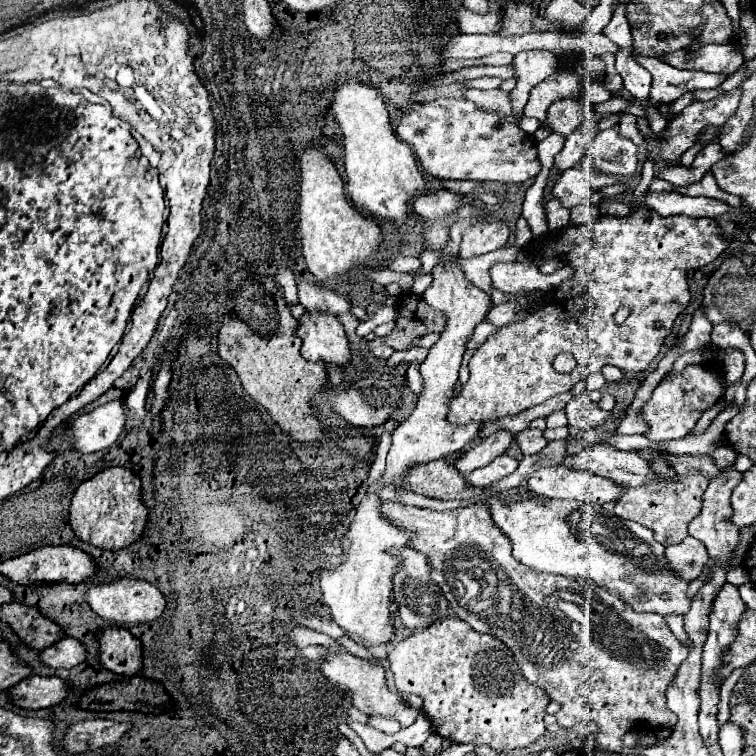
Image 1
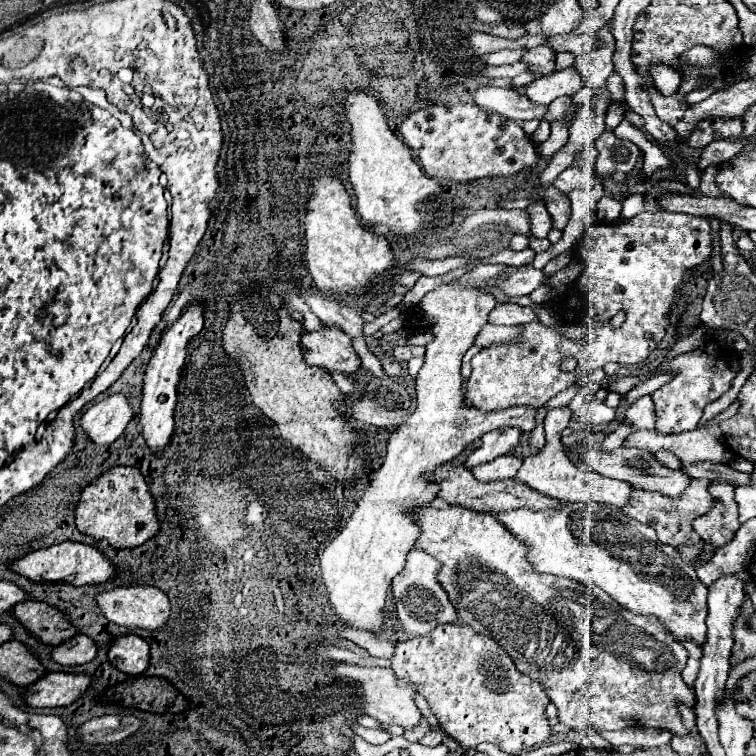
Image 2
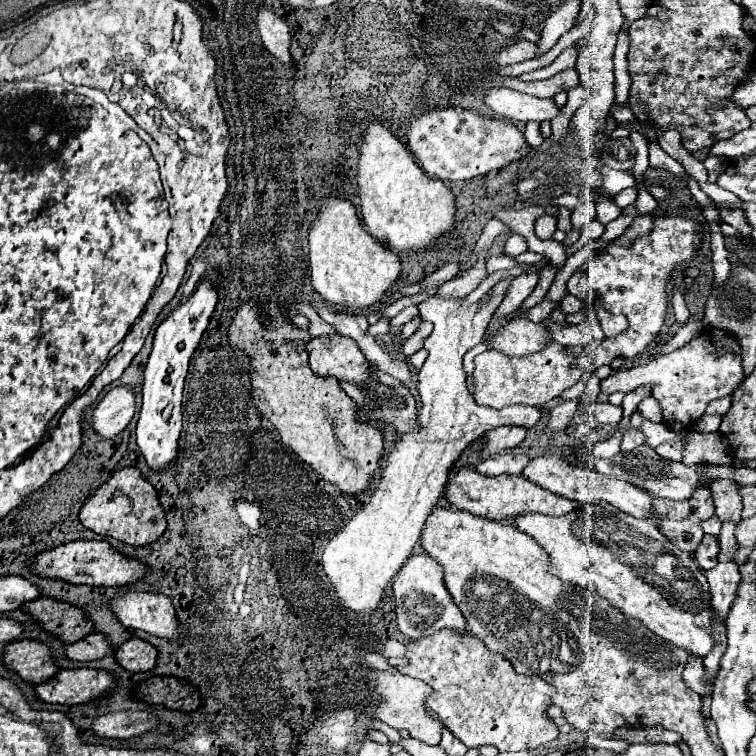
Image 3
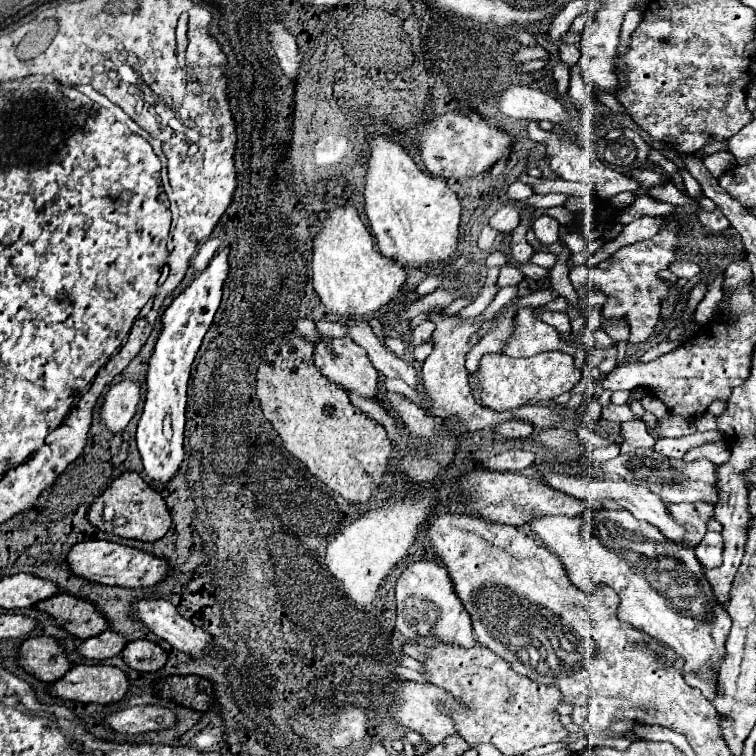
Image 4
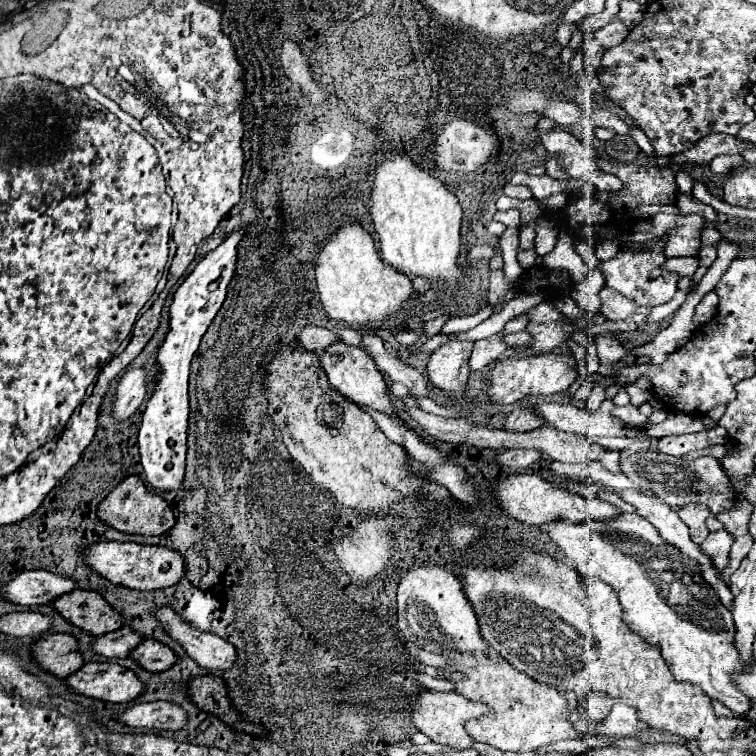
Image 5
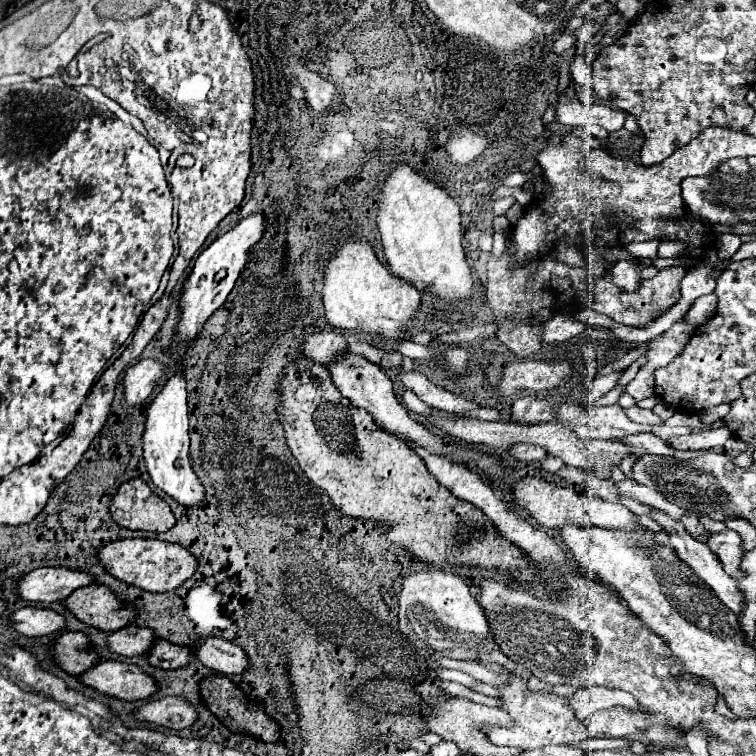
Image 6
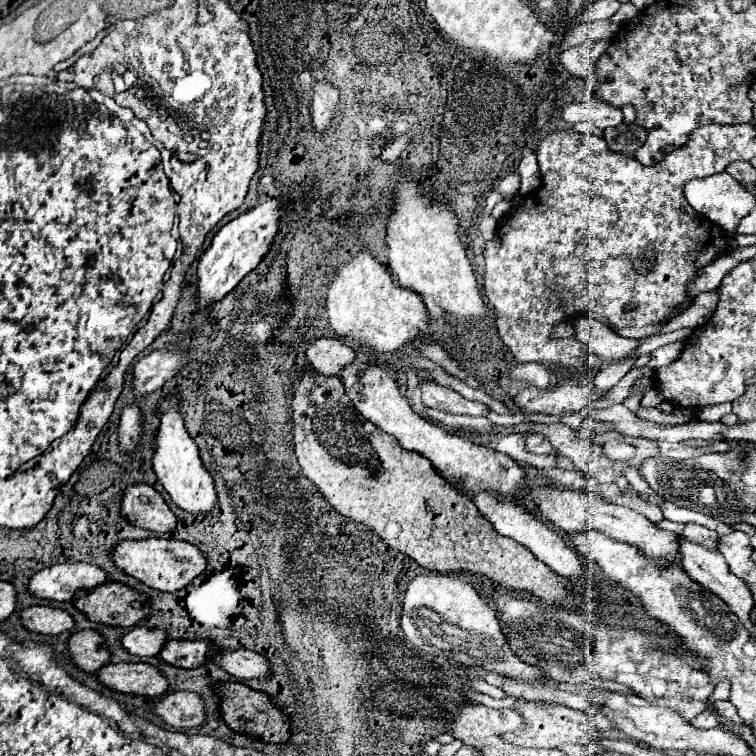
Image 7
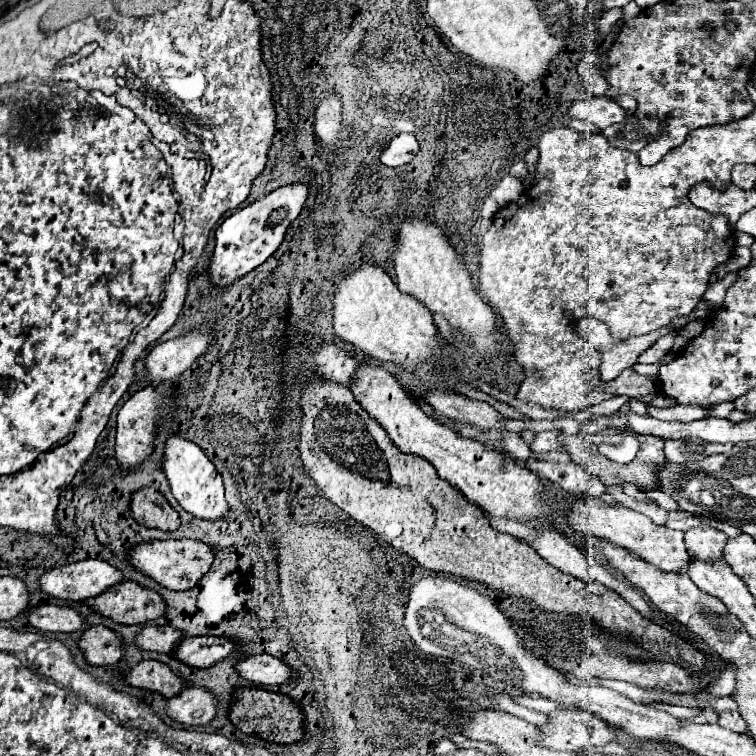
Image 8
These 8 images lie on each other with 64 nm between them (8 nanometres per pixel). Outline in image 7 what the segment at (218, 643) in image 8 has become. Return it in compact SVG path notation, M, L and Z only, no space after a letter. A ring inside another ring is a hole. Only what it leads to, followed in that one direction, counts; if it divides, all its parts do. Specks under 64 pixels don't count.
M168 640L158 656L178 668L198 668L208 662L208 648L212 648L210 640Z

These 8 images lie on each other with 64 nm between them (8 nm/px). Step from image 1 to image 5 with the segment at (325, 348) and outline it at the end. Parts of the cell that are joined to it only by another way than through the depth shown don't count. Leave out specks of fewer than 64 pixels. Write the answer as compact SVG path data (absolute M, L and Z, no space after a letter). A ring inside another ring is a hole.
M336 342L320 354L320 366L324 368L332 388L342 392L346 398L350 398L356 404L372 406L388 416L394 416L394 406L388 398L388 386L384 382L384 376L374 368L374 360L366 354L366 350L356 346L346 346L344 342Z

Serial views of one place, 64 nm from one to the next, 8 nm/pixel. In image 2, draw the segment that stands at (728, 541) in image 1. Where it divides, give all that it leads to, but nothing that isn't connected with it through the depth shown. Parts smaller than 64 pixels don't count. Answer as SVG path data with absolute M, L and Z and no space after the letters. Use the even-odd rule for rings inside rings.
M712 484L708 492L714 500L714 506L704 516L696 518L692 528L704 542L712 546L712 550L720 550L740 528L738 506L734 502L734 484Z

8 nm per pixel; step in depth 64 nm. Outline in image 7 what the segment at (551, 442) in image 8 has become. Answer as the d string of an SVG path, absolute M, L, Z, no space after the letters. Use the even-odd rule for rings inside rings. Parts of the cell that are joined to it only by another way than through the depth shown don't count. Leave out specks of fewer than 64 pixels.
M530 436L526 440L526 450L530 454L552 454L552 448L548 440L544 440L544 436Z

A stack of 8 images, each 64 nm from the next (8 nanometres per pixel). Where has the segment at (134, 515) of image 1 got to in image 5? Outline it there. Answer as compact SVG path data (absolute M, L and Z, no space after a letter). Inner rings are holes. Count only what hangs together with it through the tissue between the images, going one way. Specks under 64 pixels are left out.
M126 476L98 506L96 516L108 524L110 528L124 532L124 534L140 534L140 536L160 536L168 532L176 518L172 508L166 504L166 500L152 490L144 486L144 482L138 476Z

